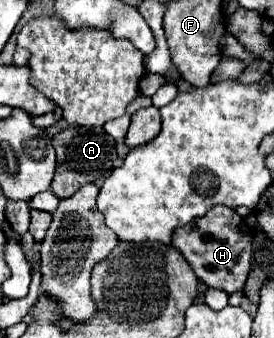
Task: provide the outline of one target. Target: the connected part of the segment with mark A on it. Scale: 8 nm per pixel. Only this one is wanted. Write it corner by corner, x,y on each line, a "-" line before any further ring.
70,127
70,129
60,131
52,139
52,143
54,143
56,155
58,155
56,175
52,181
52,193
60,199
72,197
86,183
104,181
118,163
116,141
114,141
114,137
106,135
106,131
102,127

